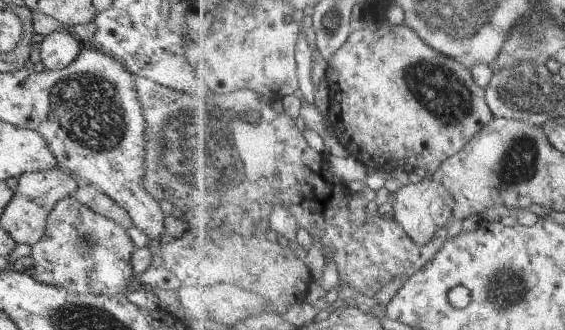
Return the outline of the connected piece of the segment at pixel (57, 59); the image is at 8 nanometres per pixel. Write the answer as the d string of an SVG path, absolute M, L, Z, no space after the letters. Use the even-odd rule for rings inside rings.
M65 27L43 35L38 50L39 61L46 69L60 69L70 65L78 55L82 43Z

